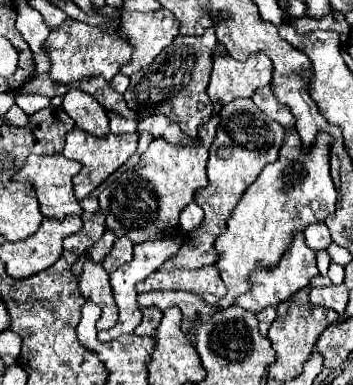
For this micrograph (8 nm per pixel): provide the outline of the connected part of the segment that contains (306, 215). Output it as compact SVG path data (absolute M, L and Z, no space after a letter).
M287 129L285 141L279 149L277 161L263 167L257 181L243 193L227 219L227 231L215 241L219 253L217 269L227 287L227 295L221 299L219 309L231 307L233 301L249 291L247 277L253 269L275 265L285 249L291 245L291 235L303 231L311 223L323 223L333 215L337 203L337 191L329 175L329 151L333 137L319 131L309 149L303 147L297 129Z

